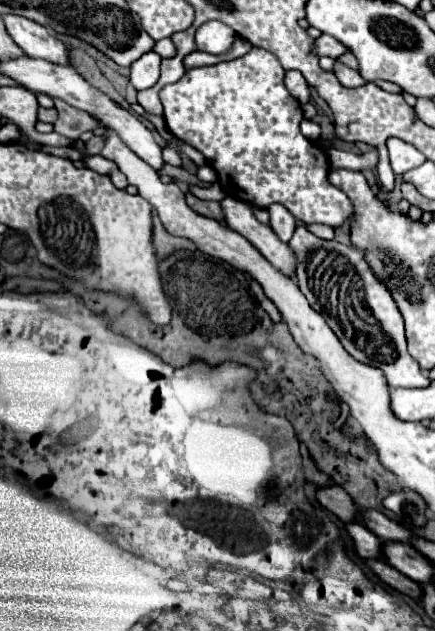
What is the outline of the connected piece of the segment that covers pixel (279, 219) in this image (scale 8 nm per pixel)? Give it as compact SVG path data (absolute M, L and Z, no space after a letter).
M280 204L270 206L268 212L270 212L270 226L272 226L272 230L278 234L278 238L282 242L288 242L292 238L292 234L294 234L294 228L296 228L294 216Z

